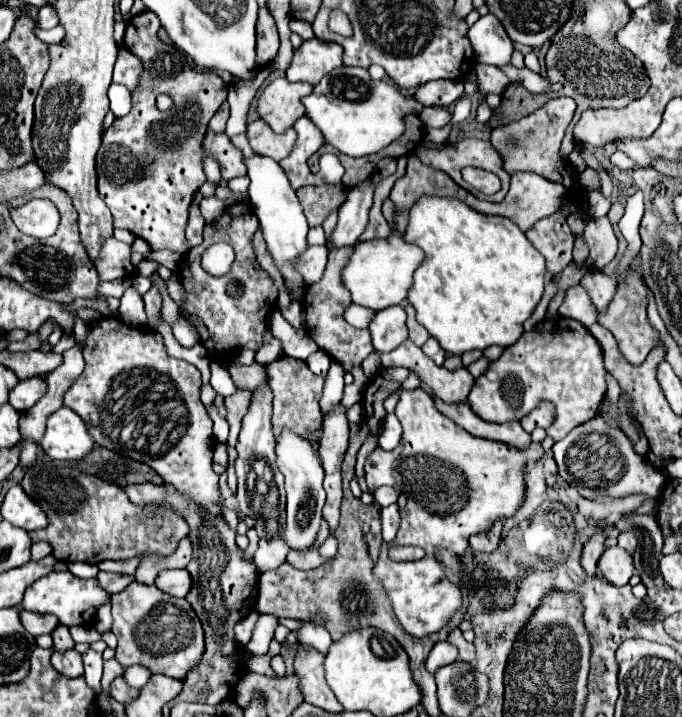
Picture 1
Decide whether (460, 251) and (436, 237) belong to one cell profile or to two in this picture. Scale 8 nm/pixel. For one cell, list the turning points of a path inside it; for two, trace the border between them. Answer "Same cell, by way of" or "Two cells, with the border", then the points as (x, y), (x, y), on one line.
Same cell, by way of (448, 242)

